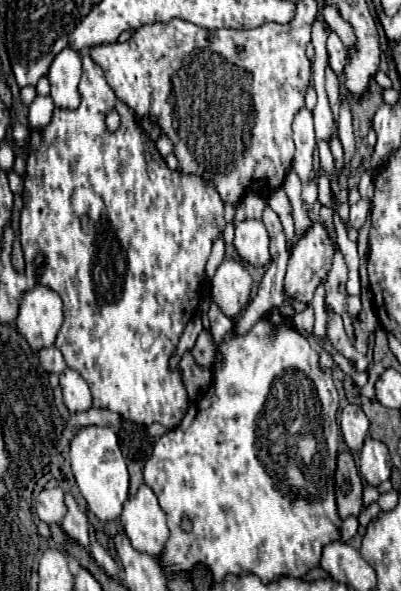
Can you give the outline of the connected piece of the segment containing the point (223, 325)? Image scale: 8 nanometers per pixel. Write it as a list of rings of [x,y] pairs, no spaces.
[[[211,302],[211,308],[209,308],[209,320],[211,320],[211,334],[213,334],[213,340],[219,344],[223,340],[223,336],[227,332],[231,332],[233,328],[233,320],[227,318],[219,306],[215,302]]]

